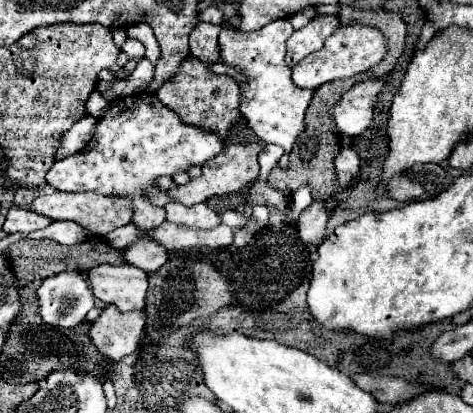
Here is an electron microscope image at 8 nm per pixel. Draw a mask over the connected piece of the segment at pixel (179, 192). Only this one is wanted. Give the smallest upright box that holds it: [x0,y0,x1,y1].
[151,143,263,207]

